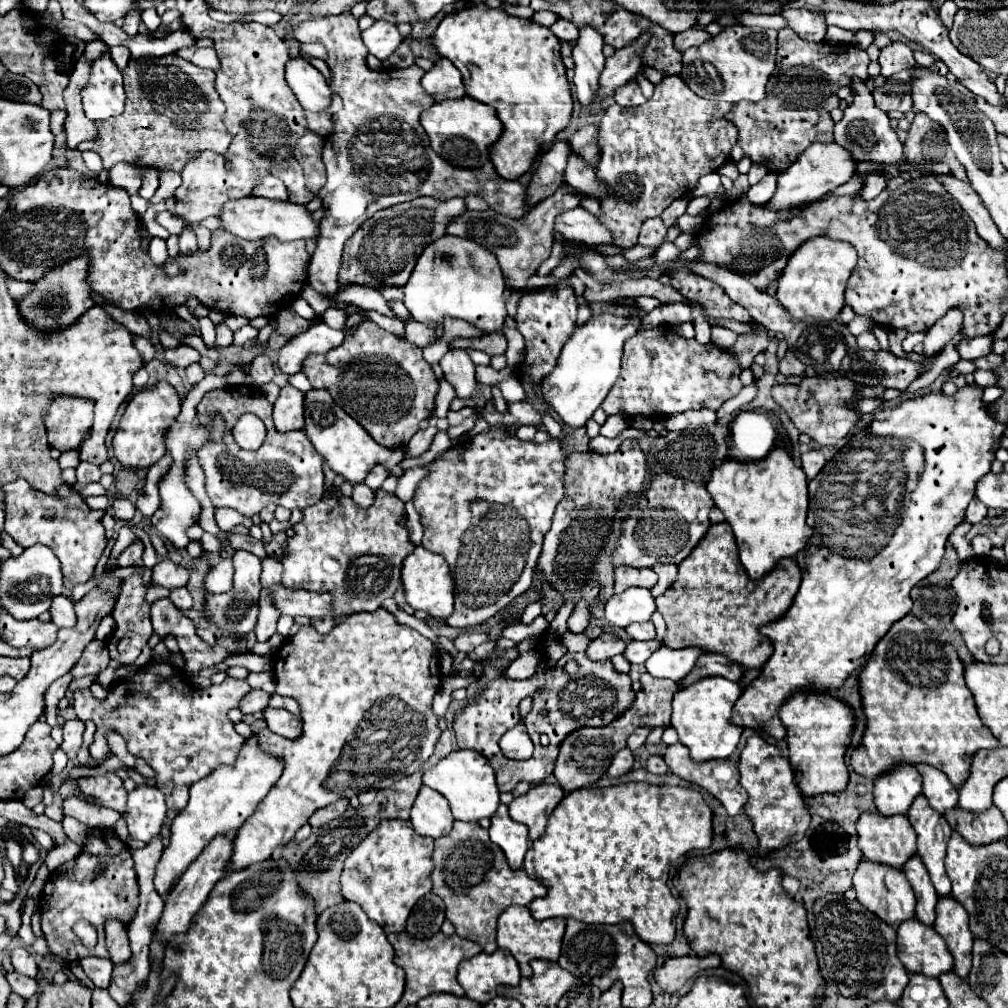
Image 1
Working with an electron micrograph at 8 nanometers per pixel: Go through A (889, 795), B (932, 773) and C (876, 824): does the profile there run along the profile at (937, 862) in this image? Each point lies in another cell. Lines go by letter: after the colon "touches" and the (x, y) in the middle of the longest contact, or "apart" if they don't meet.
A: touches (912, 802)
B: touches (930, 805)
C: touches (914, 831)

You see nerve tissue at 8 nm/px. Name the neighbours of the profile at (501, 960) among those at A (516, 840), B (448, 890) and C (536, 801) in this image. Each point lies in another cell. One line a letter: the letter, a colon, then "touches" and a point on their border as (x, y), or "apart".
A: apart
B: touches (489, 953)
C: apart

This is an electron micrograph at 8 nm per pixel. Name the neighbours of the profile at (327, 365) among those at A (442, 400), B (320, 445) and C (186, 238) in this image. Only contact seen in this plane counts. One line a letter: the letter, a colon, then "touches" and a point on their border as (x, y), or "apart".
A: touches (434, 398)
B: touches (356, 420)
C: apart

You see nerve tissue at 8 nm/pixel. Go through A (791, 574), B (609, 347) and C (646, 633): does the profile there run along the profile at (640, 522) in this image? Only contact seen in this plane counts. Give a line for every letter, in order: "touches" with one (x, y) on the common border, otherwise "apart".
A: touches (696, 546)
B: apart
C: apart

